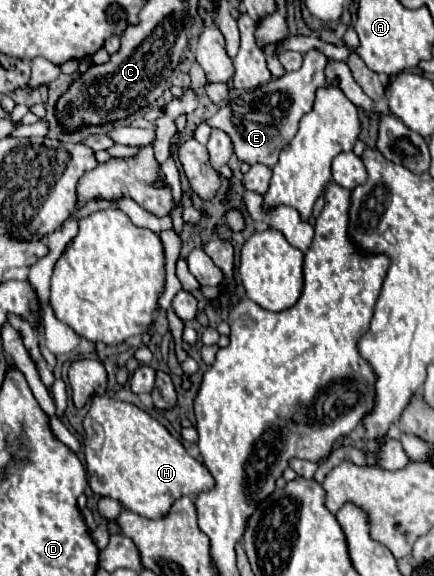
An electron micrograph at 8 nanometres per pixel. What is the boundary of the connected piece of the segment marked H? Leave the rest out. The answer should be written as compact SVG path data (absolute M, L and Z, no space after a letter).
M95 396L95 398L91 400L91 408L89 408L89 412L87 412L85 420L83 420L83 426L85 426L85 462L87 462L87 478L89 478L91 490L93 490L97 496L109 496L109 498L119 500L119 502L123 504L123 508L127 508L127 510L131 510L131 512L135 512L135 514L141 514L141 516L145 516L145 518L163 518L163 516L169 514L171 504L173 504L175 500L179 500L181 496L197 496L199 492L209 492L209 490L215 486L215 480L211 480L211 474L207 472L207 468L203 468L203 462L191 458L191 456L187 454L187 450L183 448L183 444L181 444L177 438L173 438L173 436L169 434L169 430L167 430L161 422L157 422L153 416L149 416L149 414L143 412L141 408L137 408L135 404L119 402L119 400L107 398L107 396Z

